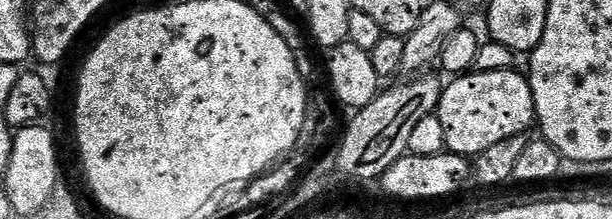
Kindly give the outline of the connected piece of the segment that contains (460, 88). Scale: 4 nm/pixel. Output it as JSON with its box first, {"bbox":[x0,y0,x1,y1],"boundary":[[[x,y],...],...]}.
{"bbox":[435,69,535,157],"boundary":[[[517,69],[478,71],[456,76],[444,84],[435,112],[443,125],[444,150],[450,155],[476,157],[507,137],[526,134],[535,123],[533,94],[528,78]]]}

